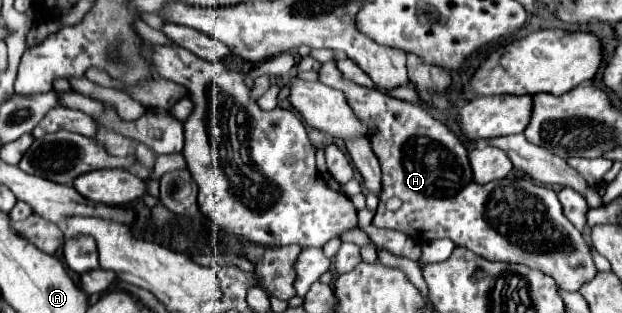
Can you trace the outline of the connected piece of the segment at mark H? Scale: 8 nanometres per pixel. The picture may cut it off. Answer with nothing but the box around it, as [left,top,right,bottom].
[319,61,595,291]

